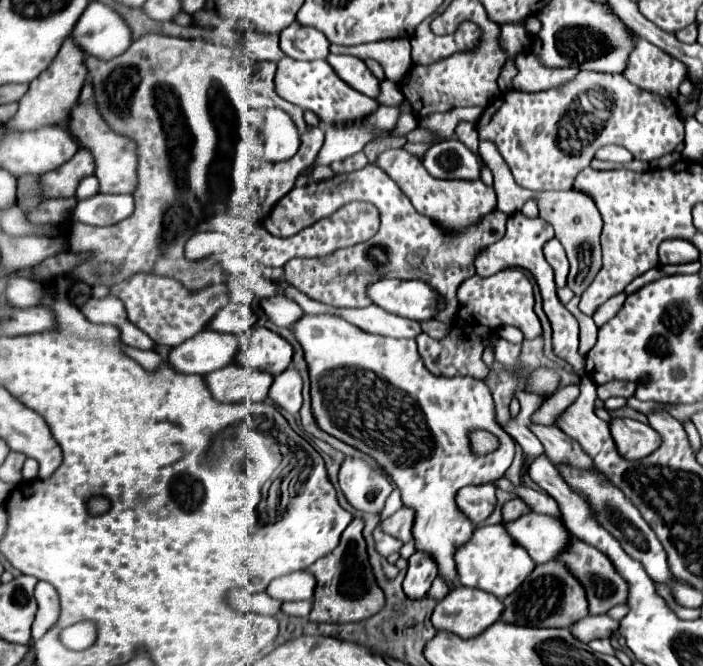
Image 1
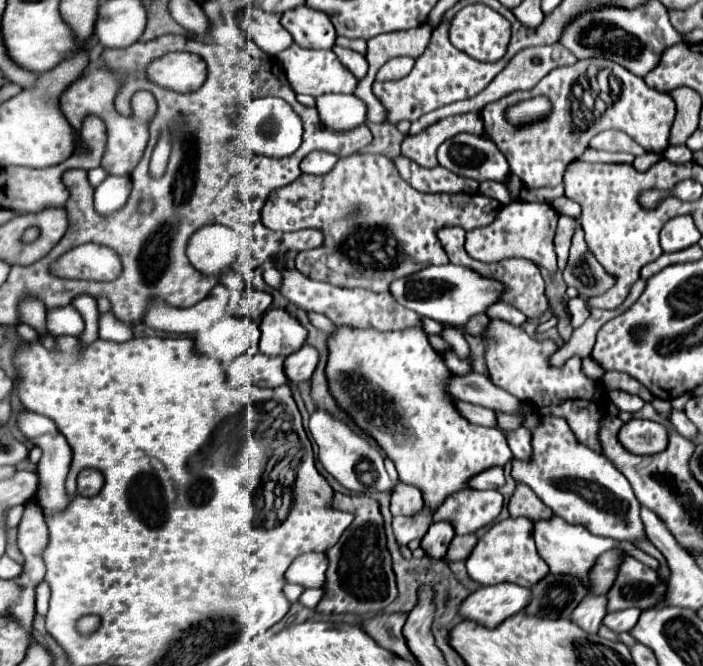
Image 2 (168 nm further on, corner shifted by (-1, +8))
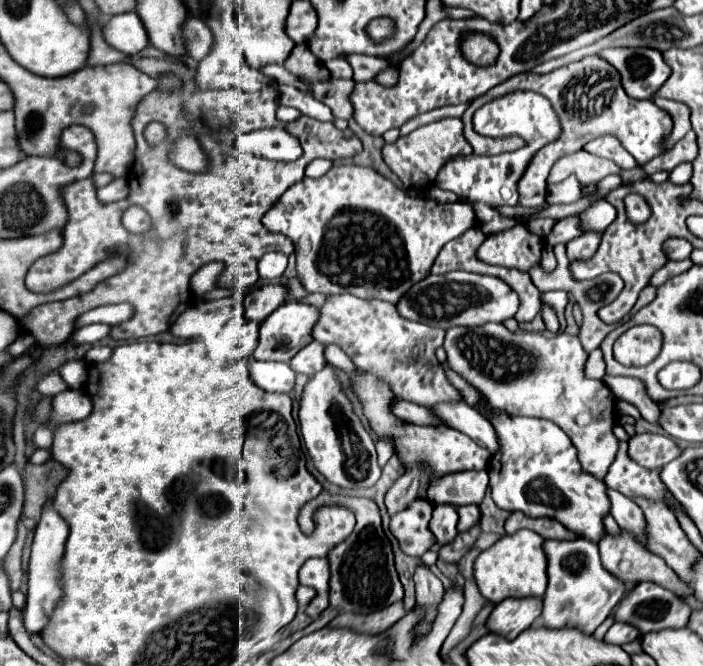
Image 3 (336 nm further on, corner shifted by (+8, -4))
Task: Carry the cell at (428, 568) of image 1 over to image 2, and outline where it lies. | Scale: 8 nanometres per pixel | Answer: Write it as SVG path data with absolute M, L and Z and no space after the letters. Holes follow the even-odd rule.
M434 522L428 528L426 536L422 538L420 548L424 550L426 558L430 558L430 560L442 560L452 538L454 538L454 530L452 530L452 526L448 522Z

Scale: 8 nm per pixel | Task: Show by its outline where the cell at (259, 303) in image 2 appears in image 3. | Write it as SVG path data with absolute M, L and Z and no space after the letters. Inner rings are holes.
M267 284L259 286L247 292L245 300L245 316L249 320L263 322L273 310L277 310L281 304L285 304L289 298L289 288L281 284Z

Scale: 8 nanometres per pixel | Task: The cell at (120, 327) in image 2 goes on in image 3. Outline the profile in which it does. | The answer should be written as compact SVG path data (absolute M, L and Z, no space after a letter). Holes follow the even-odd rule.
M91 346L89 352L85 354L85 362L87 364L97 364L97 362L105 362L111 356L111 348L109 346Z

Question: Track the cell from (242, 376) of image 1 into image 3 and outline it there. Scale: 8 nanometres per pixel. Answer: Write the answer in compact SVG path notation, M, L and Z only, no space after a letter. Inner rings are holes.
M251 362L251 378L265 392L289 394L295 386L293 368L285 362Z

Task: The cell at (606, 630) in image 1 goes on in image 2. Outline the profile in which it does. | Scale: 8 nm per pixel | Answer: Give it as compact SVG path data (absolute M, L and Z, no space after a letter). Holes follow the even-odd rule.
M626 608L622 612L608 612L602 624L608 626L612 632L620 634L620 632L628 632L636 624L638 616L640 616L640 608Z

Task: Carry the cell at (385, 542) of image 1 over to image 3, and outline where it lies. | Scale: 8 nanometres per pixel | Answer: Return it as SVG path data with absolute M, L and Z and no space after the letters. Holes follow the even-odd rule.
M417 498L403 512L391 516L391 532L399 540L405 554L421 558L431 546L437 544L433 532L429 530L431 512L433 504L425 498Z

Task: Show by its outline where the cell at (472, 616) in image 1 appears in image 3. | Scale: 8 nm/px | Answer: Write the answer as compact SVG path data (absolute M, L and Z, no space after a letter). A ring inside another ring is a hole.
M507 598L501 604L493 606L493 612L487 620L487 628L493 634L513 640L521 630L529 628L535 618L541 614L541 598Z

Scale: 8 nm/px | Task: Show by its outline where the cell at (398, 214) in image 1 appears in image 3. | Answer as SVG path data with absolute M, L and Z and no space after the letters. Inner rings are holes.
M339 164L321 178L303 178L293 184L265 214L263 224L271 232L289 234L295 242L297 272L309 292L353 294L359 298L397 302L413 284L429 274L439 250L447 242L475 226L475 214L473 208L463 202L437 204L429 198L411 198L373 168Z

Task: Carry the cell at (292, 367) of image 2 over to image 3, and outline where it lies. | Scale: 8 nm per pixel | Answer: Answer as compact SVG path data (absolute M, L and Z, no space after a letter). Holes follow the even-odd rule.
M313 340L309 346L305 346L303 350L299 350L299 354L289 364L293 366L293 370L297 374L313 376L315 372L319 372L327 364L325 356L323 356L323 350L325 350L325 344Z

